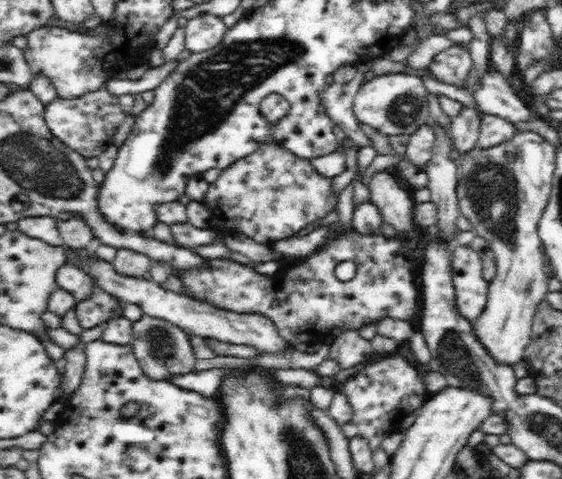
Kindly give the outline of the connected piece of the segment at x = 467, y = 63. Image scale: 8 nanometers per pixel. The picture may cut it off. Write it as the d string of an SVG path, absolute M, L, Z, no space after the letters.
M460 46L444 50L434 56L429 70L432 76L445 84L452 84L460 89L466 89L466 76L472 68L472 58L468 50Z

